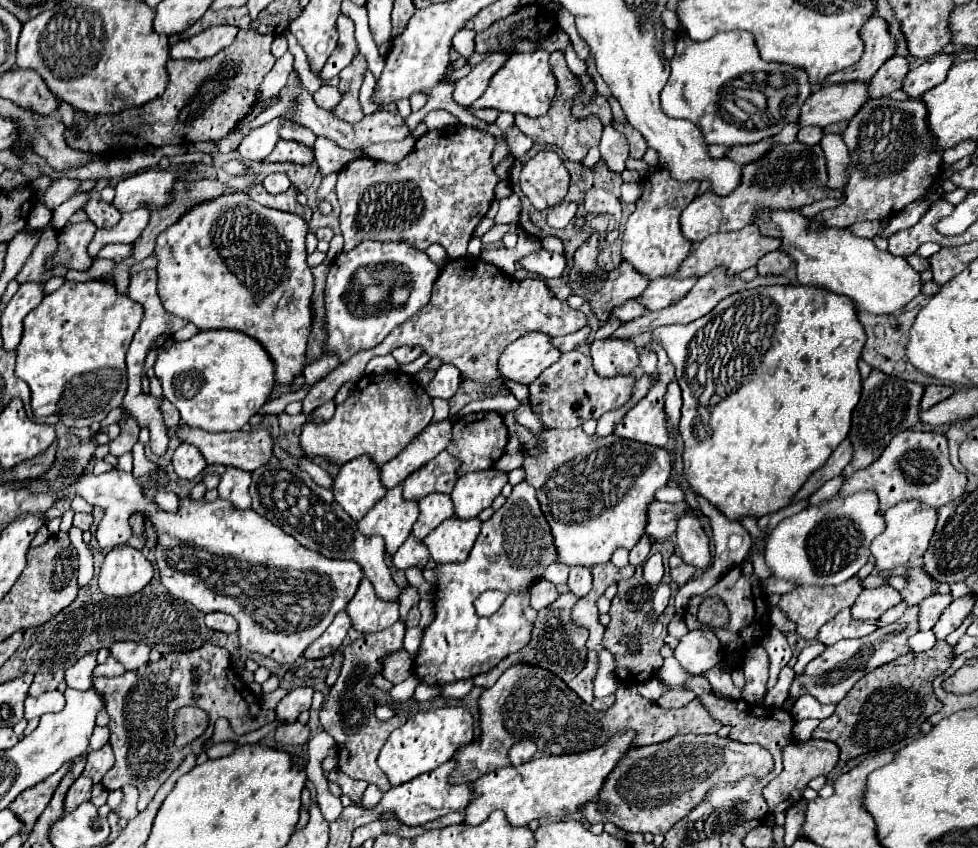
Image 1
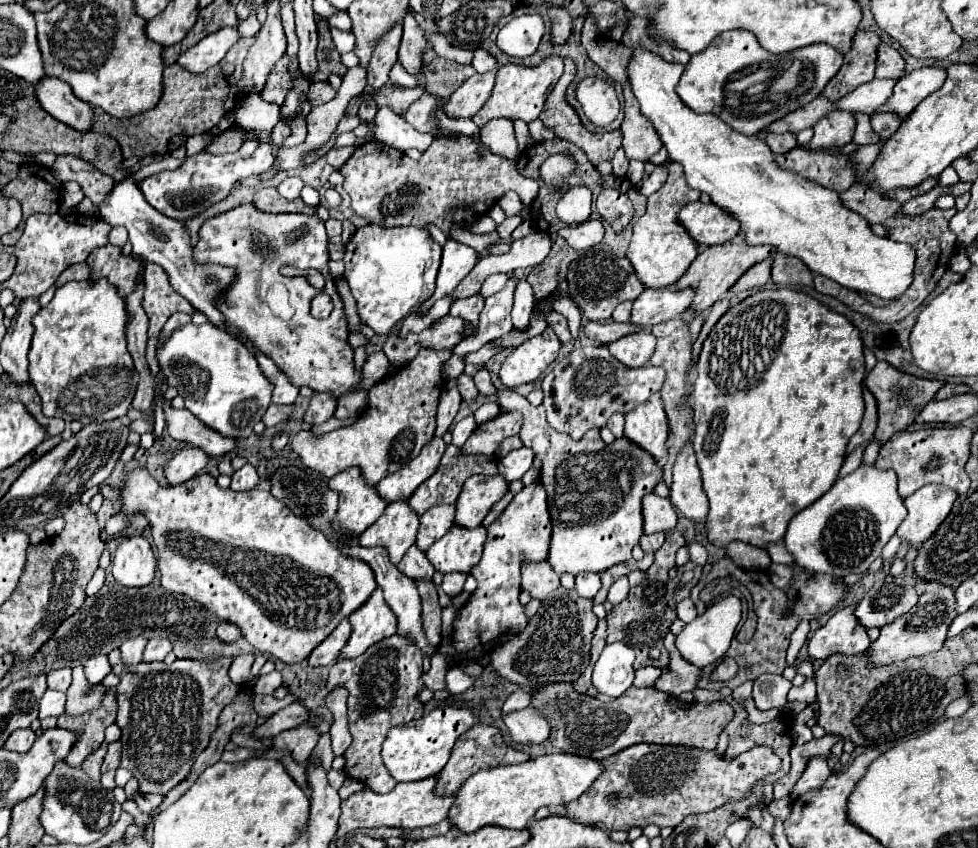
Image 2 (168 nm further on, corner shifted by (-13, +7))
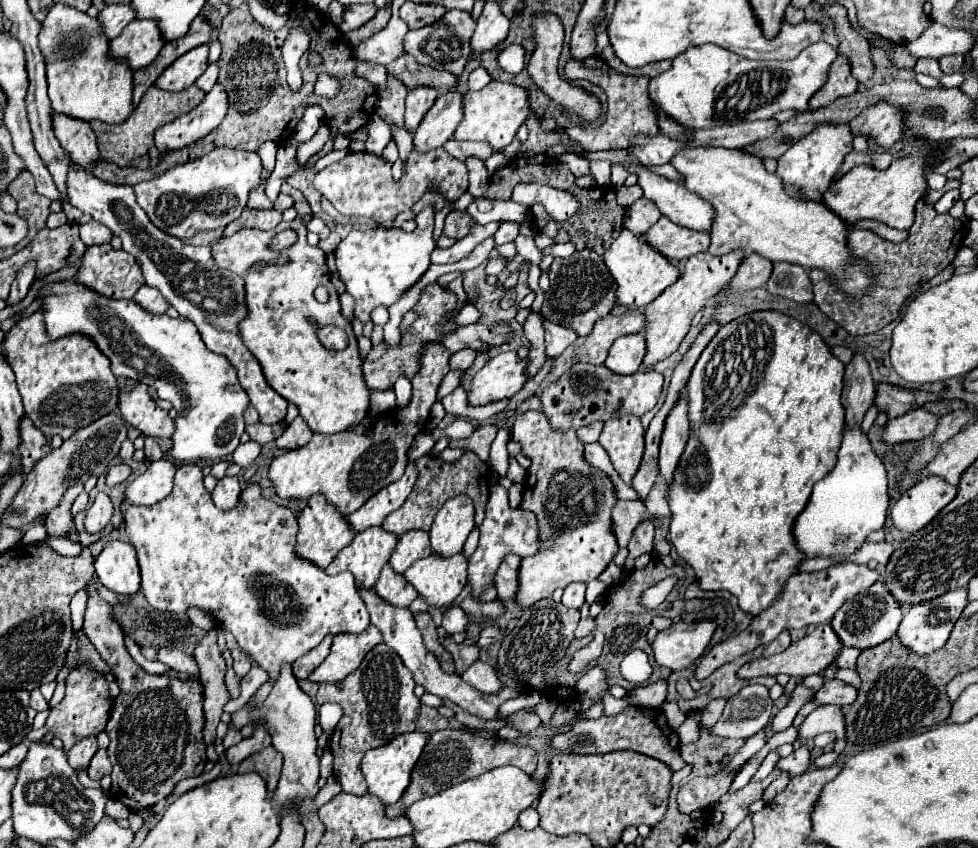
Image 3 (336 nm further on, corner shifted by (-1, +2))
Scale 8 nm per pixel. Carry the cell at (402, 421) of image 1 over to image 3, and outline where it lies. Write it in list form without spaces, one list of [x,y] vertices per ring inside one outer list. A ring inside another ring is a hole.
[[[439,344],[425,346],[421,356],[421,370],[411,380],[413,398],[401,410],[389,410],[375,426],[371,436],[361,436],[353,432],[341,432],[333,436],[313,434],[311,442],[299,450],[283,452],[269,466],[269,480],[275,494],[283,500],[309,500],[313,494],[323,494],[325,500],[343,516],[359,510],[371,496],[381,488],[397,482],[407,466],[407,450],[415,436],[427,426],[427,418],[433,402],[437,400],[437,388],[443,376],[449,372],[449,350]]]

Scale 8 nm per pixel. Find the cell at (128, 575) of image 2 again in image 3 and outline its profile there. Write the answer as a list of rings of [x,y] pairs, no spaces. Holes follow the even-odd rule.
[[[107,542],[95,558],[95,574],[105,588],[123,596],[135,594],[141,584],[135,548],[129,542]]]

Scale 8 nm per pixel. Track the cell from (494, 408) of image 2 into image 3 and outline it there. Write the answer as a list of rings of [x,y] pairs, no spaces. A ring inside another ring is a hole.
[[[459,418],[453,424],[449,424],[445,430],[435,428],[431,434],[433,434],[433,440],[437,442],[439,438],[451,438],[451,440],[455,440],[455,438],[469,438],[473,434],[473,430],[475,430],[475,426],[469,420]]]

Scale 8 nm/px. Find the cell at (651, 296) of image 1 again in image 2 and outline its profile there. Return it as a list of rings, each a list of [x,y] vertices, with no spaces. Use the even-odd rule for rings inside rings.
[[[645,289],[635,301],[631,311],[631,321],[643,327],[657,325],[661,321],[669,321],[689,309],[689,301],[693,301],[691,289]]]

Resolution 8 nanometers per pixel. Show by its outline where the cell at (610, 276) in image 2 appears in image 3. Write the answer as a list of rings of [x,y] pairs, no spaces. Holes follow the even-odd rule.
[[[577,250],[569,258],[555,258],[551,264],[551,288],[545,292],[541,316],[549,322],[571,328],[577,336],[587,336],[593,324],[607,316],[615,306],[615,282],[597,252]]]

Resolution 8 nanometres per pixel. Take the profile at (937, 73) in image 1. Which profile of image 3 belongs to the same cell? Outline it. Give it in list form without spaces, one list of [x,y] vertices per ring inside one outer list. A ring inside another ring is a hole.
[[[879,102],[863,110],[857,118],[849,122],[849,128],[855,136],[865,136],[881,148],[893,146],[903,138],[903,112],[893,104]]]

